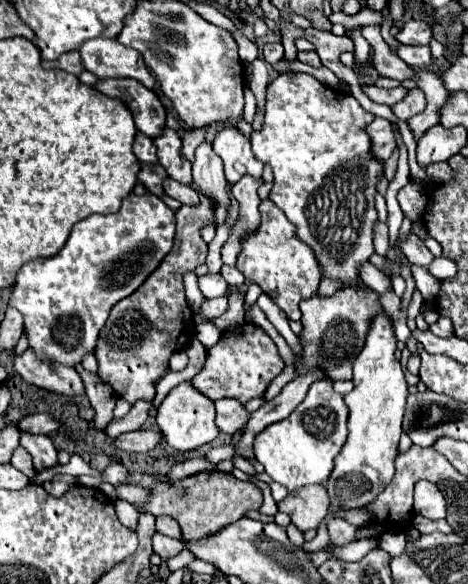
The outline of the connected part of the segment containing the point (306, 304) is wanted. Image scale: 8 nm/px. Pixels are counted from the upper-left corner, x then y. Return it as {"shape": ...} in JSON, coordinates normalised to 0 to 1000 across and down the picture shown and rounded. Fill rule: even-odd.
{"shape":[[[759,493],[720,497],[703,510],[665,507],[643,517],[647,527],[647,568],[639,572],[639,586],[647,596],[647,610],[626,606],[630,637],[656,640],[660,634],[686,634],[703,654],[750,651],[754,647],[754,620],[780,589],[780,572],[788,565],[788,551],[810,538],[814,521],[806,500],[793,493],[763,500]]]}

